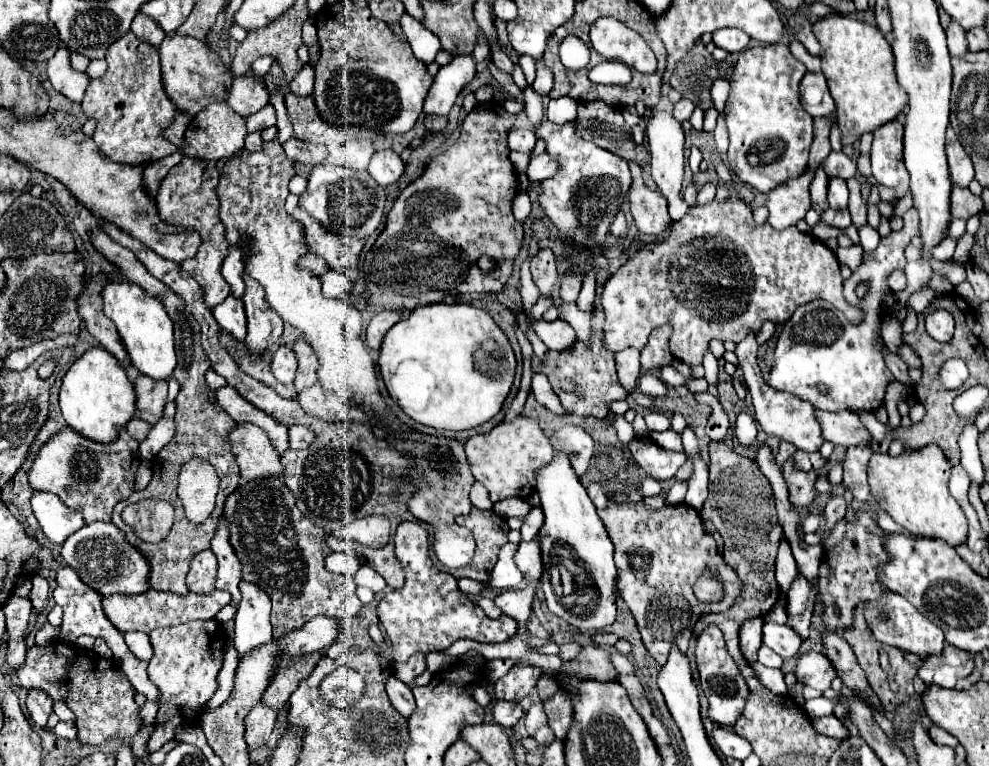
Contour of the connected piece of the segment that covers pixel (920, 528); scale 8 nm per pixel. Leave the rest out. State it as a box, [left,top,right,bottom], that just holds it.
[868,445,968,547]

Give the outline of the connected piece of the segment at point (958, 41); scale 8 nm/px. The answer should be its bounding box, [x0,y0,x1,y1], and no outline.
[946,21,968,55]

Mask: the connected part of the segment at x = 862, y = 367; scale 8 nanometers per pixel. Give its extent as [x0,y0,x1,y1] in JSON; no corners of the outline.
[768,207,920,411]

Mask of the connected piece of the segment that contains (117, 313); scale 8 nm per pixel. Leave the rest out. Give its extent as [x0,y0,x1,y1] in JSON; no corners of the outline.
[102,283,176,381]

